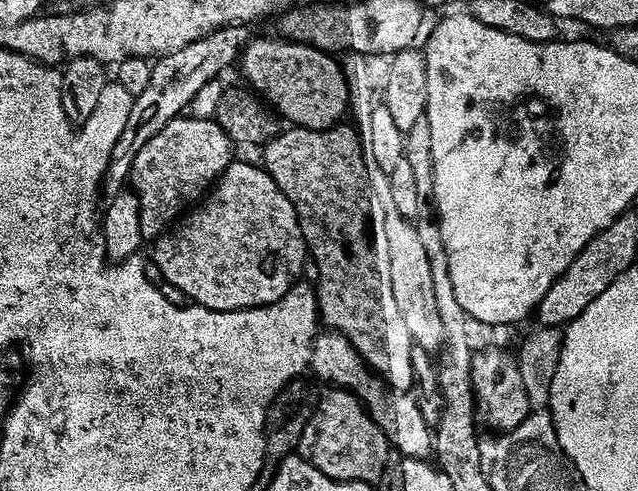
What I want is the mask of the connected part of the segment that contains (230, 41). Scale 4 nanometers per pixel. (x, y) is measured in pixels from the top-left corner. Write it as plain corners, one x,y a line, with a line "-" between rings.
244,26
224,27
221,31
211,33
191,45
187,49
179,49
170,55
162,55
152,64
151,83
141,96
134,98
133,108
127,121
127,129
123,129
123,137
119,137
119,145
115,145
113,164
109,167
109,174
105,176
103,195
112,201
119,197
121,191
126,190
130,182
133,166
143,153
143,145
151,141
172,119
184,116
190,110
195,97
209,82
222,78
224,71
238,66
239,60
250,42

